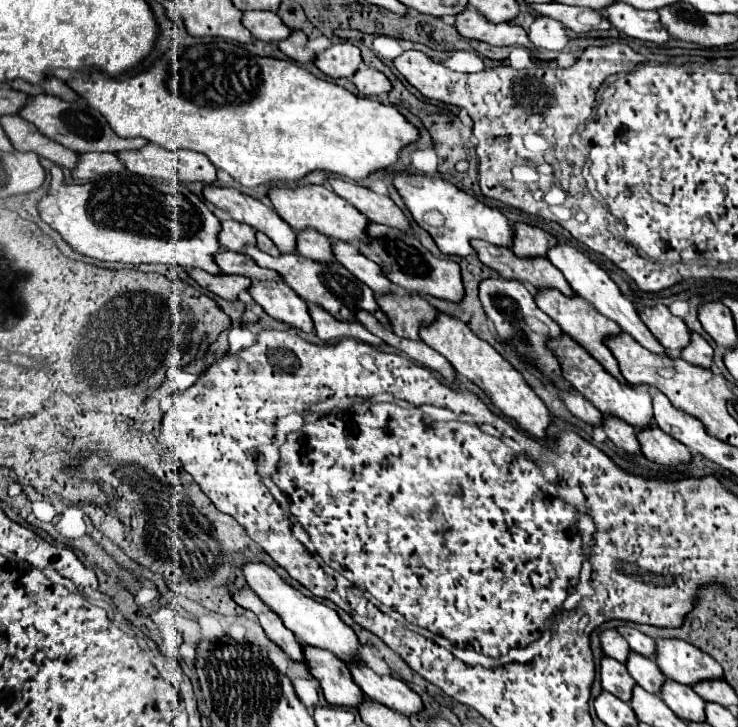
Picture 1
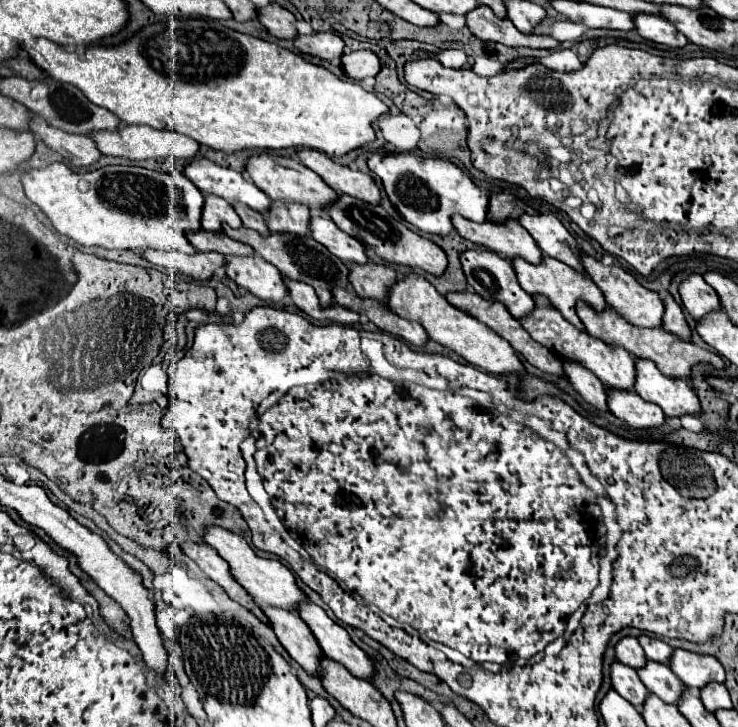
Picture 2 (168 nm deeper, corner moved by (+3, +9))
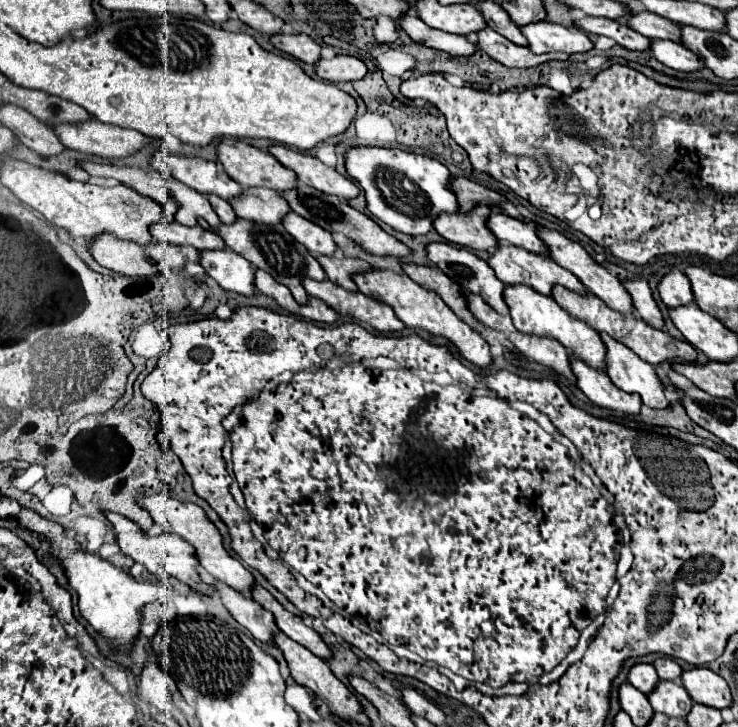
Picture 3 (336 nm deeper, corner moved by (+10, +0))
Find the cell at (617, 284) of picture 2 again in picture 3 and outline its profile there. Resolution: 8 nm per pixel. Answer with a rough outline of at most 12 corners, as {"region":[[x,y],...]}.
{"region":[[542,228],[552,260],[620,314],[634,304],[616,276],[578,242]]}

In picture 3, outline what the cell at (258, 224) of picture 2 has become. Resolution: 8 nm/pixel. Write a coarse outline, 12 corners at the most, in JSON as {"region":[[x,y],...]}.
{"region":[[208,196],[214,212],[224,224],[232,224],[236,214],[230,202]]}

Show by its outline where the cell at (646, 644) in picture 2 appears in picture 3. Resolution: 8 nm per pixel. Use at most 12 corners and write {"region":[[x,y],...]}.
{"region":[[656,658],[652,666],[662,680],[678,680],[682,668],[672,658]]}

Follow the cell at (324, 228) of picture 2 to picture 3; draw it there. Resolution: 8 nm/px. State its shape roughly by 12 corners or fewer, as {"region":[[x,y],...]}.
{"region":[[288,214],[284,228],[312,256],[334,256],[336,242],[318,224]]}

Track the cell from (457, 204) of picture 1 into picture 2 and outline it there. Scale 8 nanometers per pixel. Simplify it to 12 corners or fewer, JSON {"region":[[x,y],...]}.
{"region":[[375,153],[369,169],[401,217],[447,235],[485,221],[489,197],[455,163]]}

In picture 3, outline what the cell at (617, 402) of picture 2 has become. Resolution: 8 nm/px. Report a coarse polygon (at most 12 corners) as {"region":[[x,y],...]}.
{"region":[[570,356],[578,388],[600,408],[640,414],[638,394]]}

